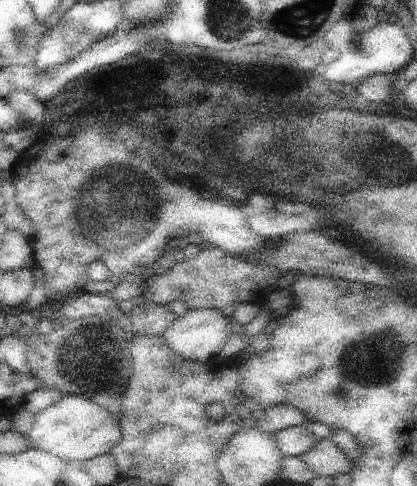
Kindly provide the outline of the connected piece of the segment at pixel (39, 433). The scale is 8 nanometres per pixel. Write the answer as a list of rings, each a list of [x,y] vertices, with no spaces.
[[[64,395],[49,408],[35,414],[35,422],[28,438],[31,448],[52,452],[62,460],[76,464],[78,468],[85,468],[88,460],[111,453],[122,438],[122,428],[100,404],[84,396]]]

